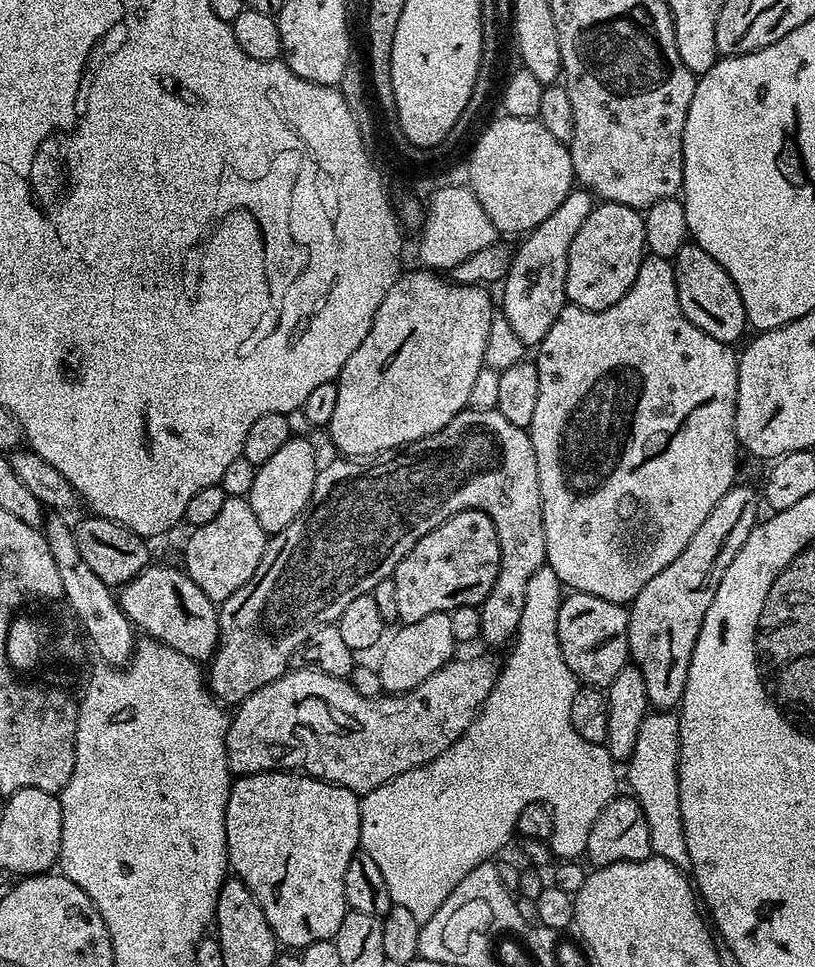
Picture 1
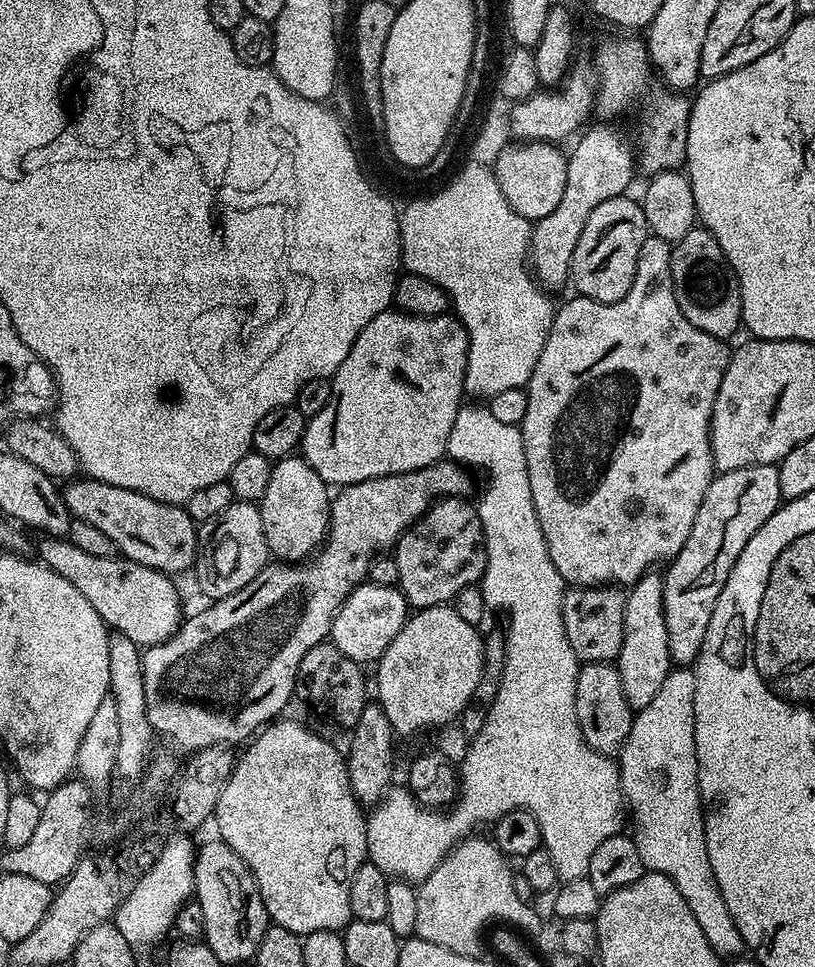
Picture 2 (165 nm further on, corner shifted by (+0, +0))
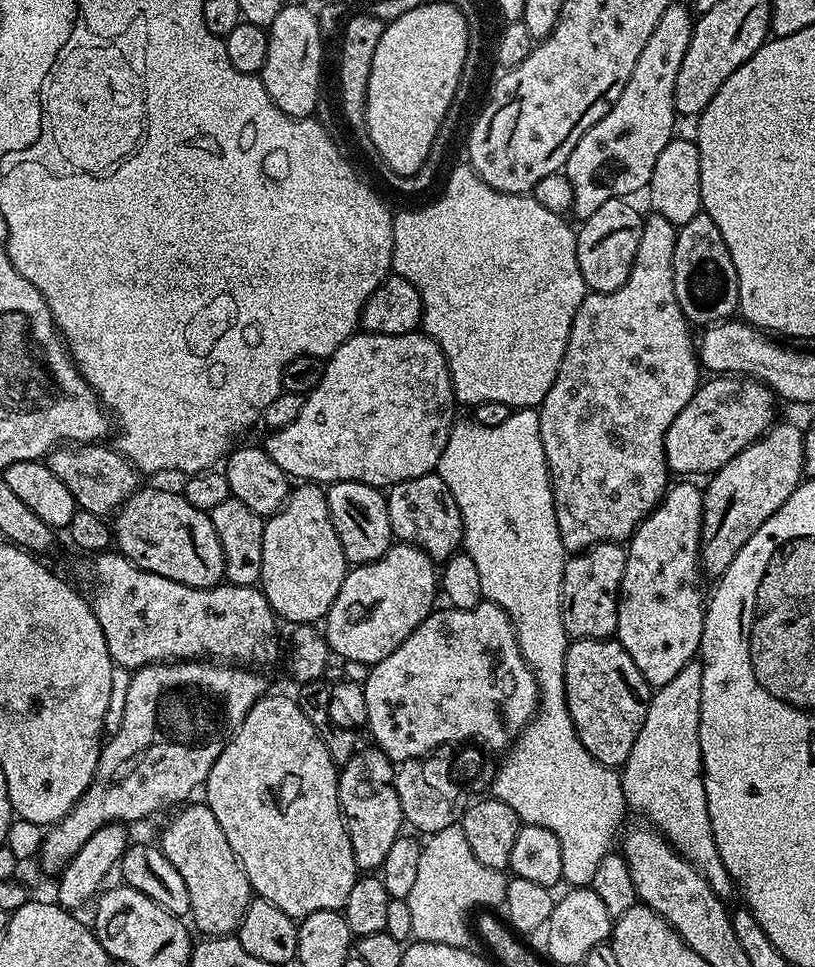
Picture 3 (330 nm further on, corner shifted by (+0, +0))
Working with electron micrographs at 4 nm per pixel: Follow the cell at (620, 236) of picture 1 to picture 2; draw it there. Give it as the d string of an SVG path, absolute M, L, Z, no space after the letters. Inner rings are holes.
M627 195L615 196L596 207L594 214L590 214L582 226L578 246L574 246L571 283L576 283L575 291L579 295L603 304L618 302L630 290L642 242L649 235L643 207L628 199Z

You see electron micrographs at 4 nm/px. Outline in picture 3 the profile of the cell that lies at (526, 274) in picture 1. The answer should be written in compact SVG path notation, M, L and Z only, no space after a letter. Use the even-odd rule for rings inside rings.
M673 2L665 10L662 18L658 18L658 26L654 26L654 34L650 34L638 63L634 66L634 74L630 74L630 82L618 94L618 102L610 106L610 110L582 138L578 138L578 146L570 150L570 158L562 169L568 177L570 186L574 190L574 202L571 215L577 216L577 221L582 222L602 206L602 202L632 198L635 192L643 193L650 182L650 174L654 170L654 162L658 162L658 154L674 139L672 132L676 128L678 113L674 106L674 81L678 78L678 70L682 66L682 58L686 58L686 46L690 46L693 13L687 3Z

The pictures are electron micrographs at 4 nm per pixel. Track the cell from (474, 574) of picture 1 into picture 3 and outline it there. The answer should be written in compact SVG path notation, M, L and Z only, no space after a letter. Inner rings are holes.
M435 472L398 482L387 489L386 495L392 535L397 541L420 548L433 562L443 562L461 551L464 542L462 514L458 502L454 502L454 494L450 494L450 486Z

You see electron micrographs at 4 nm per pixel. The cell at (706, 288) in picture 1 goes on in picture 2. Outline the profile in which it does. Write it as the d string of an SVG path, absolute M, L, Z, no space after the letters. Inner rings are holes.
M702 226L690 229L682 239L672 244L672 285L678 298L678 306L682 314L698 330L706 330L714 338L727 341L728 336L741 327L740 318L740 287L728 259L722 254L722 246Z

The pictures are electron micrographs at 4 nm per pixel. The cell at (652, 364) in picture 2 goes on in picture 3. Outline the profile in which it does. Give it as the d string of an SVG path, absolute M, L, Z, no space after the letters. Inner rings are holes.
M655 214L649 215L645 219L638 254L634 258L634 266L630 270L626 282L613 292L589 291L588 295L584 297L582 306L578 306L578 314L574 314L574 326L570 326L566 354L562 358L558 374L538 409L542 450L546 452L546 466L552 479L552 501L556 507L558 530L565 549L572 554L590 547L591 544L600 544L604 540L627 541L643 520L660 505L661 498L670 487L670 473L668 464L664 460L666 430L670 430L670 422L674 422L674 418L678 418L678 414L682 414L686 402L690 402L690 398L694 398L696 389L702 383L702 375L700 376L702 365L698 355L698 344L694 339L694 332L692 336L691 330L693 331L693 329L690 327L690 322L682 314L674 294L672 263L674 262L674 242L677 231L677 225L666 222L666 218Z

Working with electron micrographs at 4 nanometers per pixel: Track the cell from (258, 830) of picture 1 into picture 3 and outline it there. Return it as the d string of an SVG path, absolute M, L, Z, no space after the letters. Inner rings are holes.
M265 694L246 714L246 718L236 727L228 744L218 754L214 766L210 770L208 779L202 785L203 799L206 801L209 810L218 818L218 826L222 826L222 834L226 834L226 842L230 842L230 850L240 859L240 865L246 870L246 878L250 882L253 893L259 899L266 902L274 902L282 914L293 918L303 918L314 914L318 910L330 910L331 912L343 909L346 897L350 895L350 889L358 879L358 869L354 862L354 846L350 846L350 834L344 825L344 816L340 812L340 799L338 798L338 766L330 758L330 750L326 750L324 740L316 725L302 714L299 703L288 696L271 696Z

